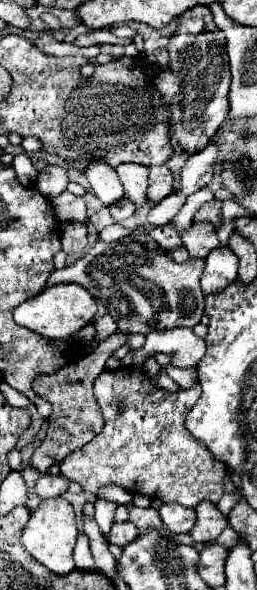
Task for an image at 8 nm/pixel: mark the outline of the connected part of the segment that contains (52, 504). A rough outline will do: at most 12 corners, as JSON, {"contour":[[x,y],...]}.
{"contour":[[43,500],[21,544],[45,568],[69,574],[77,524],[71,502]]}

